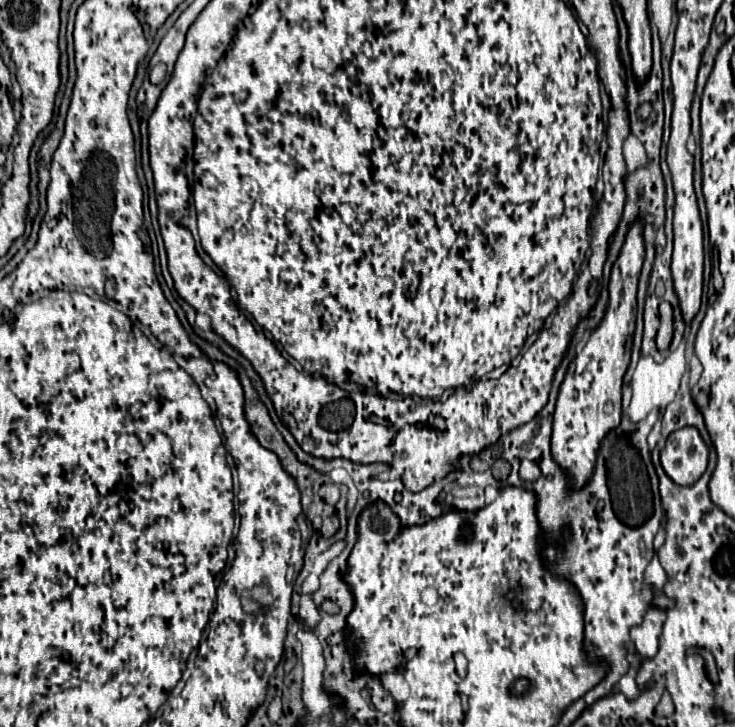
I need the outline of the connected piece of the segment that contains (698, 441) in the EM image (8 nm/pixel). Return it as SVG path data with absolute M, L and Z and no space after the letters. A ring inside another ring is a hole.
M686 426L672 432L660 452L664 472L680 486L692 486L706 472L708 446L698 428Z

